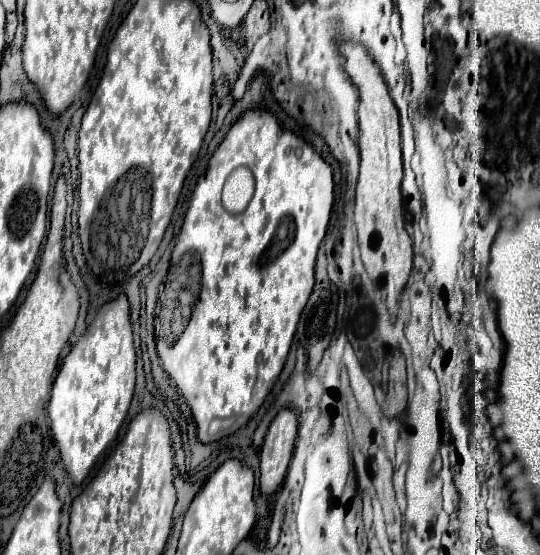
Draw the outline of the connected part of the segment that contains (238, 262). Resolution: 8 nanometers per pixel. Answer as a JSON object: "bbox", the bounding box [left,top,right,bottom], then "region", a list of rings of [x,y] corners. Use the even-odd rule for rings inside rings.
{"bbox":[156,111,334,443],"region":[[[246,111],[214,151],[208,163],[206,179],[198,183],[192,193],[174,247],[174,255],[184,257],[186,253],[196,253],[200,257],[200,297],[188,327],[180,339],[174,341],[174,345],[166,343],[166,335],[156,335],[162,369],[186,397],[198,425],[198,439],[202,443],[218,441],[244,427],[276,383],[286,363],[300,313],[314,287],[314,261],[320,241],[326,235],[332,201],[334,181],[330,165],[312,149],[312,145],[306,145],[306,141],[294,133],[280,129],[278,121],[268,111]],[[240,165],[252,169],[256,177],[256,193],[246,211],[232,215],[222,207],[220,195],[226,177]]]}

